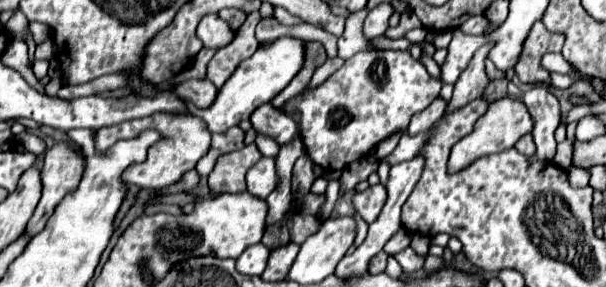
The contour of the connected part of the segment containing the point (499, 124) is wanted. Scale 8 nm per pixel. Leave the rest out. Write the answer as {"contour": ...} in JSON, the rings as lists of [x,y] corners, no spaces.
{"contour":[[[504,97],[498,99],[494,103],[488,105],[486,113],[482,115],[482,119],[478,119],[478,123],[474,125],[474,131],[466,137],[462,137],[450,153],[448,159],[448,171],[450,173],[458,173],[462,169],[466,169],[466,165],[474,163],[478,157],[486,157],[490,153],[498,153],[498,151],[506,151],[512,149],[514,143],[532,129],[532,117],[526,109],[526,105],[520,99],[512,99],[512,97]]]}

